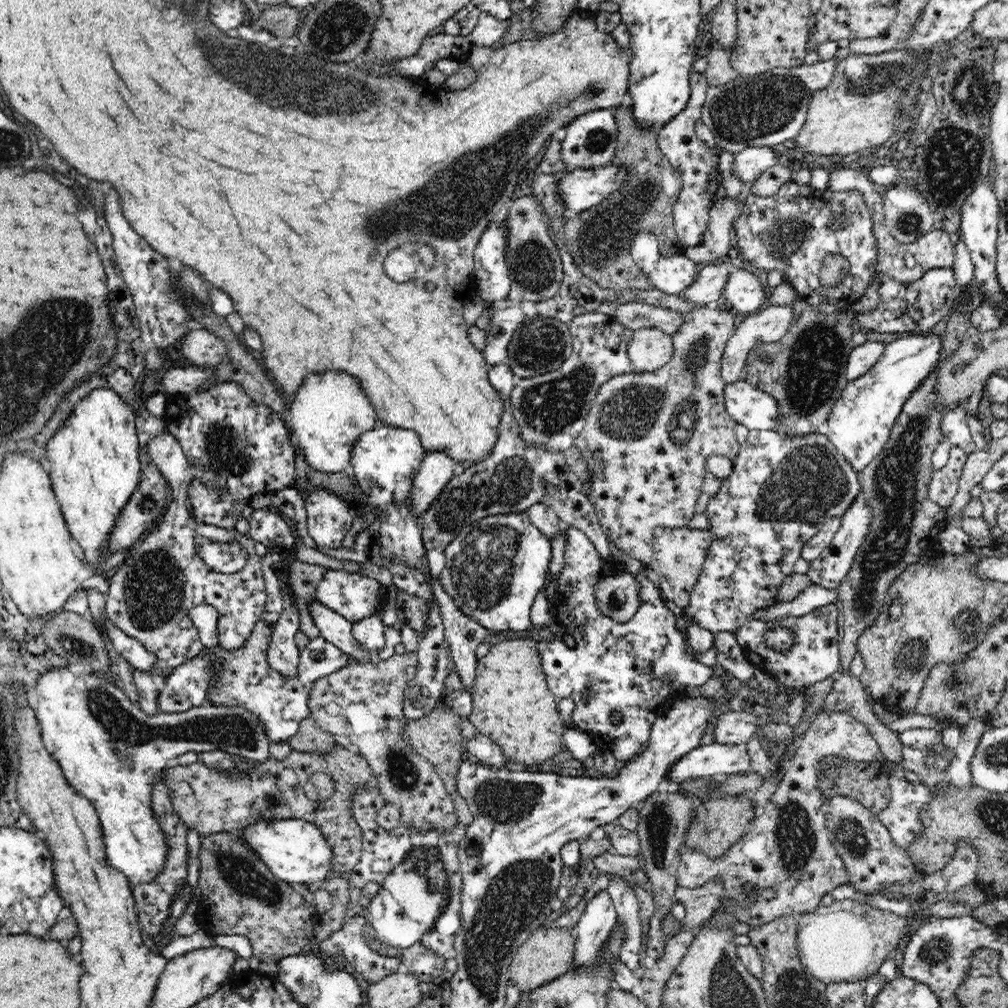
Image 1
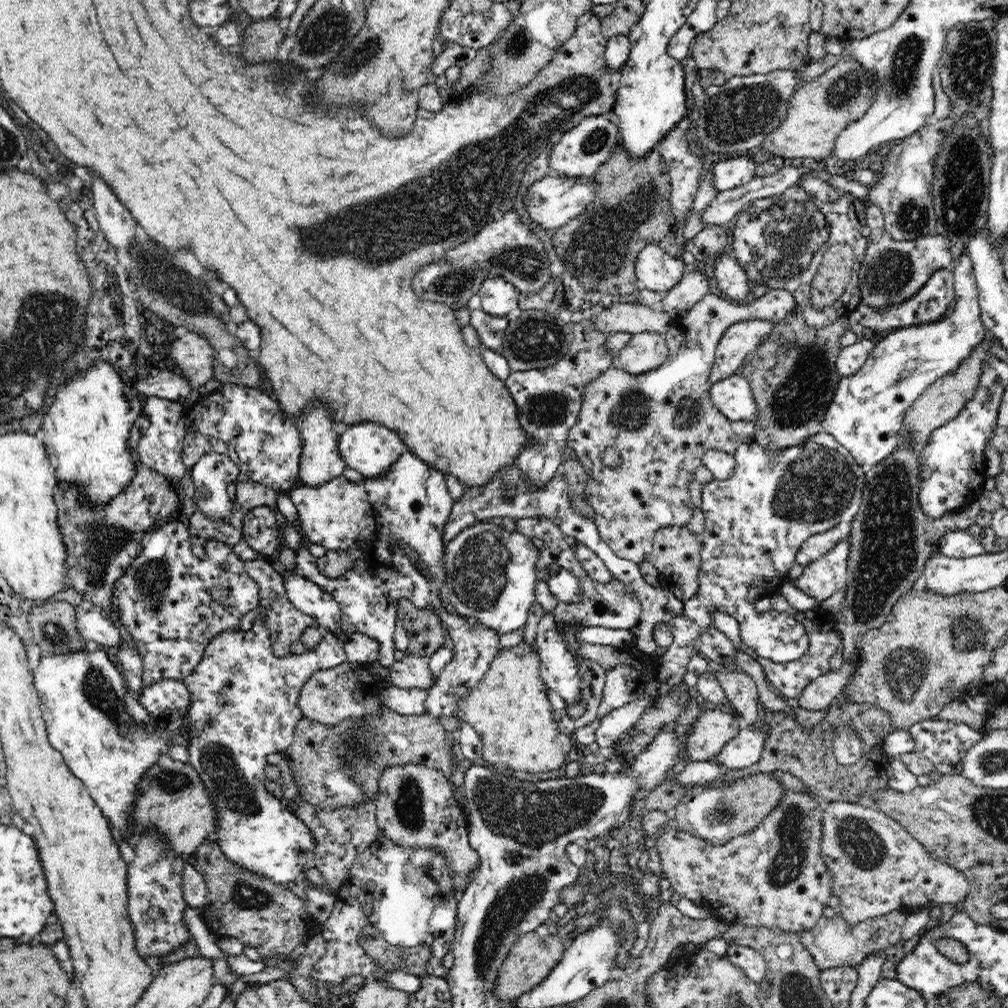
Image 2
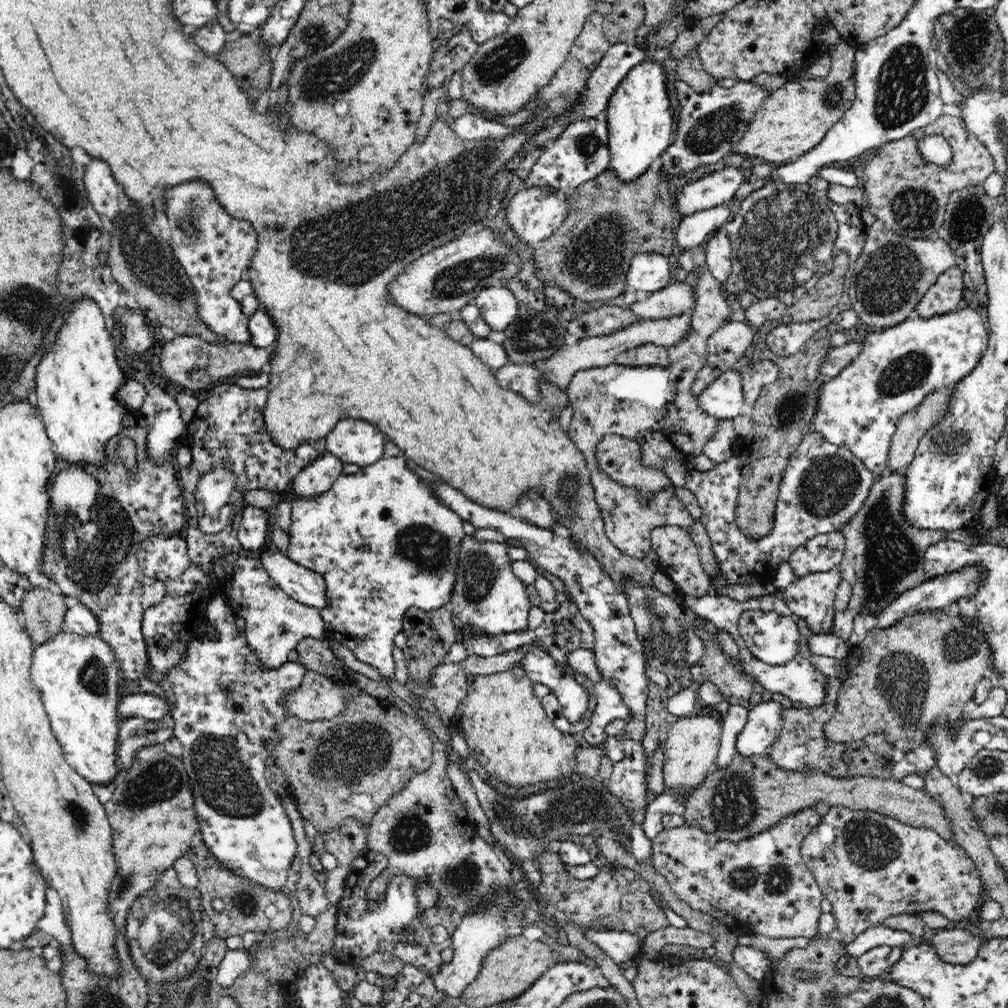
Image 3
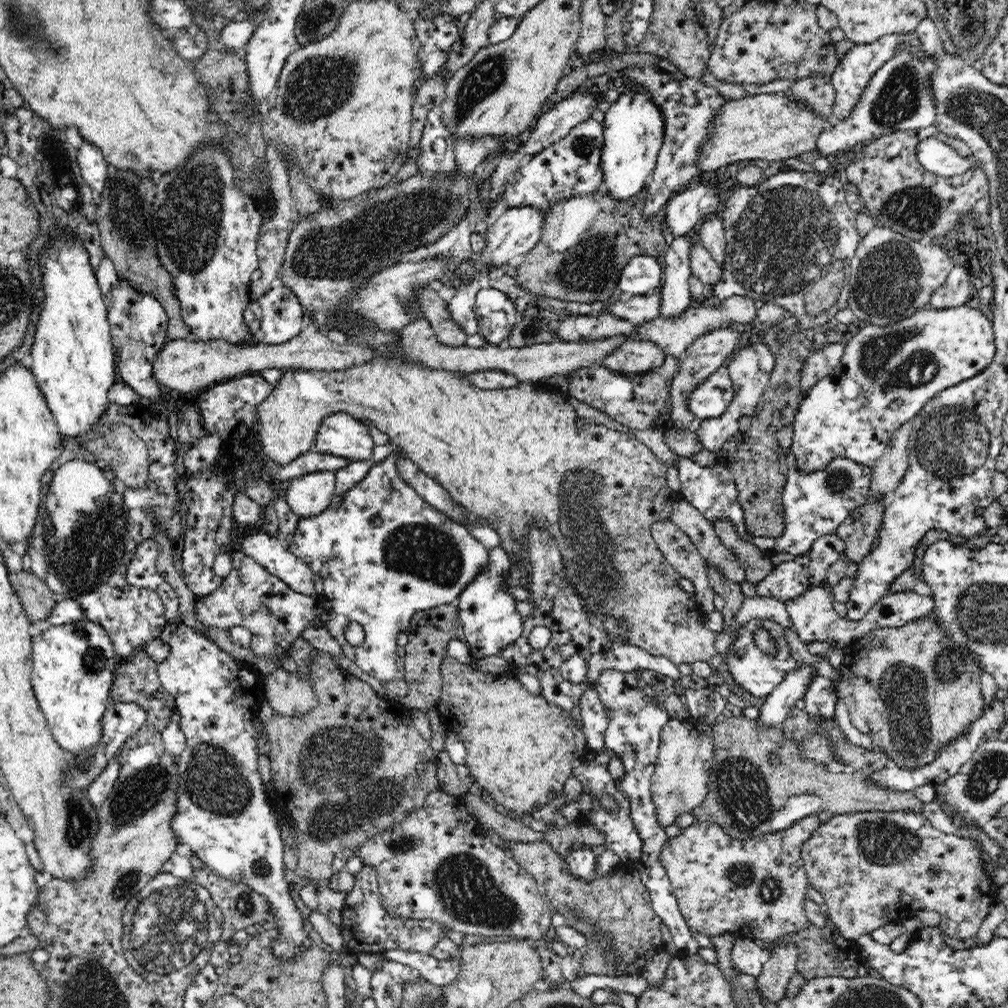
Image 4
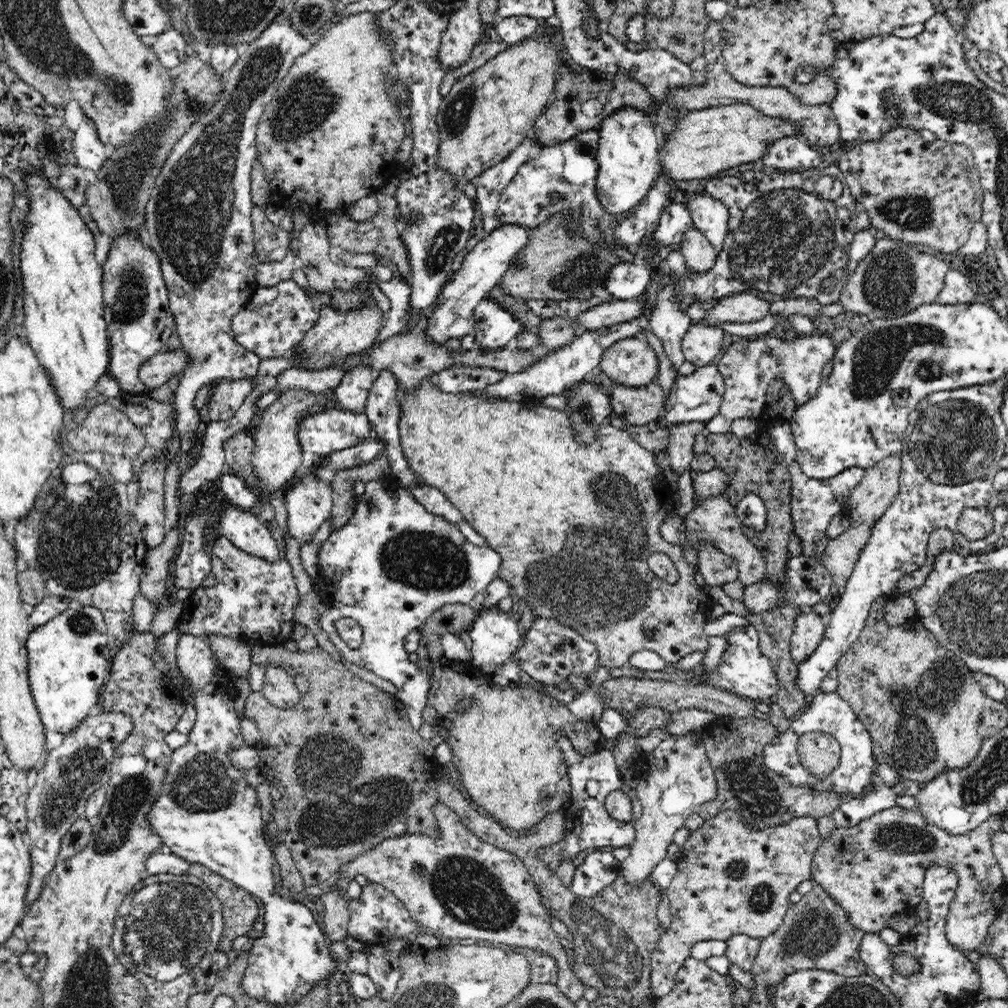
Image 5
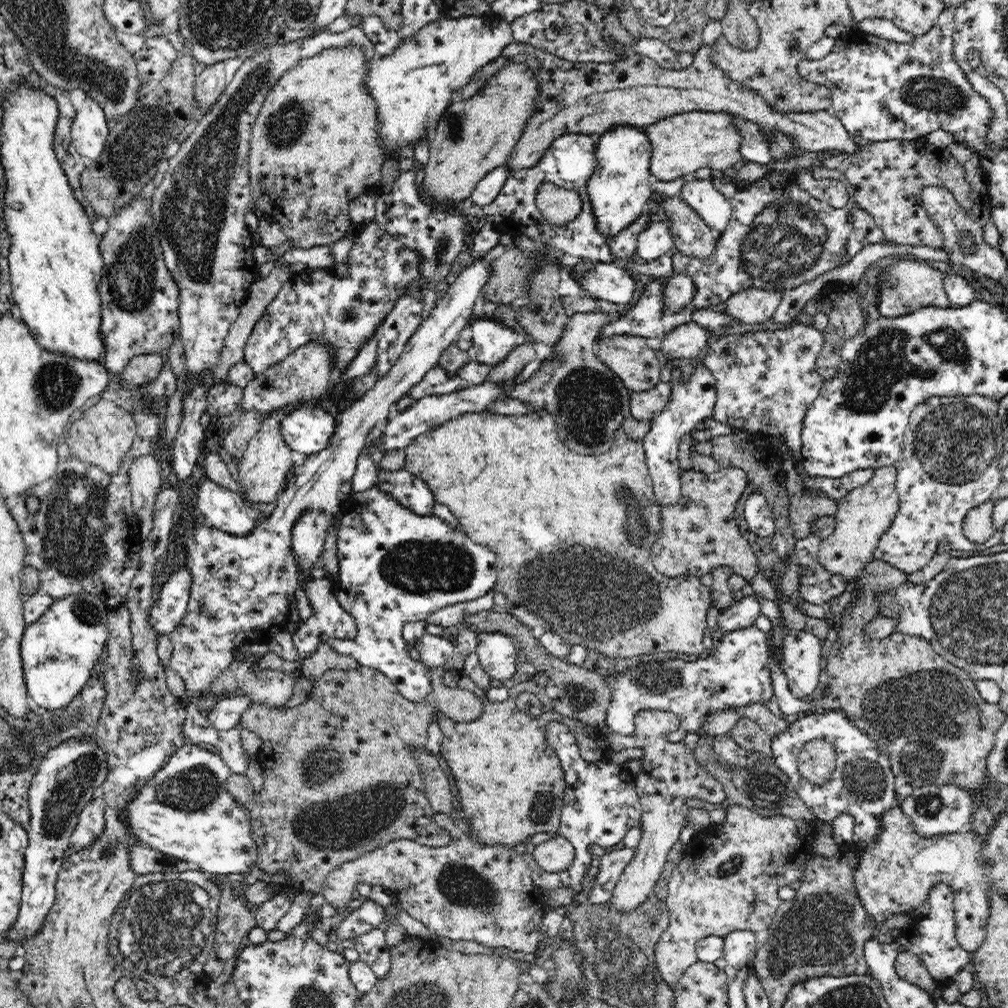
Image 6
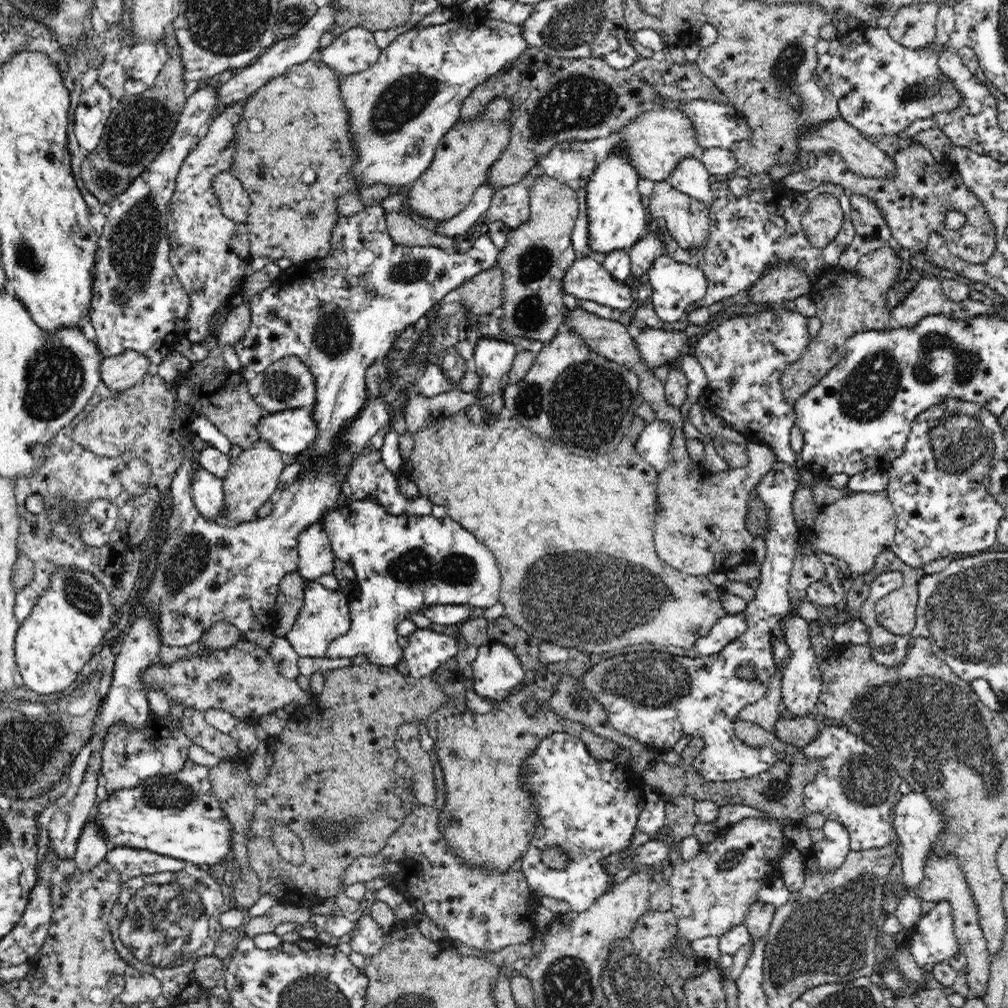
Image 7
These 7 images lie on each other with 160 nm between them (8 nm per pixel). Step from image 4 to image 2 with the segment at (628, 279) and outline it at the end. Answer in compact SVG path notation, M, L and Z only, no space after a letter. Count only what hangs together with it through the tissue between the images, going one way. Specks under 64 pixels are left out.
M654 244L639 250L634 269L645 288L661 294L672 290L686 273L681 257L672 256Z

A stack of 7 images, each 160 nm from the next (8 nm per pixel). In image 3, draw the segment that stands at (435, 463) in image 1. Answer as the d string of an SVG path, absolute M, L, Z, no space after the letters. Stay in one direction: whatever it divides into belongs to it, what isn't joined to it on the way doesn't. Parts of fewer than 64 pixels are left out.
M391 440L386 442L382 458L374 462L374 464L361 467L353 475L340 475L326 492L321 492L318 496L313 497L297 497L297 499L291 502L291 506L292 523L288 531L286 555L296 562L296 564L300 564L304 568L309 568L323 576L323 580L327 586L329 606L320 610L320 615L324 620L327 638L336 640L338 644L352 650L361 662L372 665L374 669L378 669L378 673L386 681L390 682L395 678L392 655L393 647L395 646L394 636L403 628L406 610L414 607L424 611L432 611L441 607L449 607L450 596L452 596L452 590L454 590L454 584L456 584L456 567L459 561L461 540L466 535L462 527L462 517L451 508L448 508L448 505L445 505L442 501L438 501L438 497L432 491L432 487L428 485L427 481L420 479L420 476L408 468L406 465L406 456L400 450L400 447Z

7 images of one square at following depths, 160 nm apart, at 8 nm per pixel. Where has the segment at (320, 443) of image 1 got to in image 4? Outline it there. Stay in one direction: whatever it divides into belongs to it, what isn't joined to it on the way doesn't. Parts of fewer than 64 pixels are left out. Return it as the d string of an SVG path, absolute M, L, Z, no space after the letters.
M311 472L289 482L286 502L299 518L316 516L330 506L336 484L335 472Z

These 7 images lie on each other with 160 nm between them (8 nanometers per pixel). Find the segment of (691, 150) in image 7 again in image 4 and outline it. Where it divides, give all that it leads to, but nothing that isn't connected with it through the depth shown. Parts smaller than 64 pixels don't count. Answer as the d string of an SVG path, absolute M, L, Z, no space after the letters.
M763 93L748 95L742 100L730 100L721 106L713 121L711 138L700 149L700 172L718 172L722 167L733 165L742 160L768 160L769 163L778 160L788 160L800 154L814 151L820 134L834 121L821 118L811 106L804 102L793 102L785 93Z

